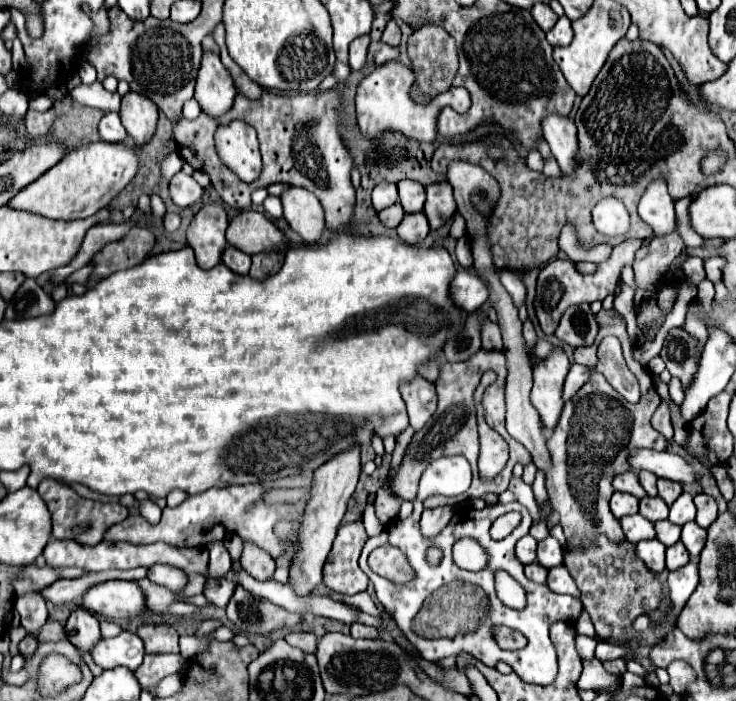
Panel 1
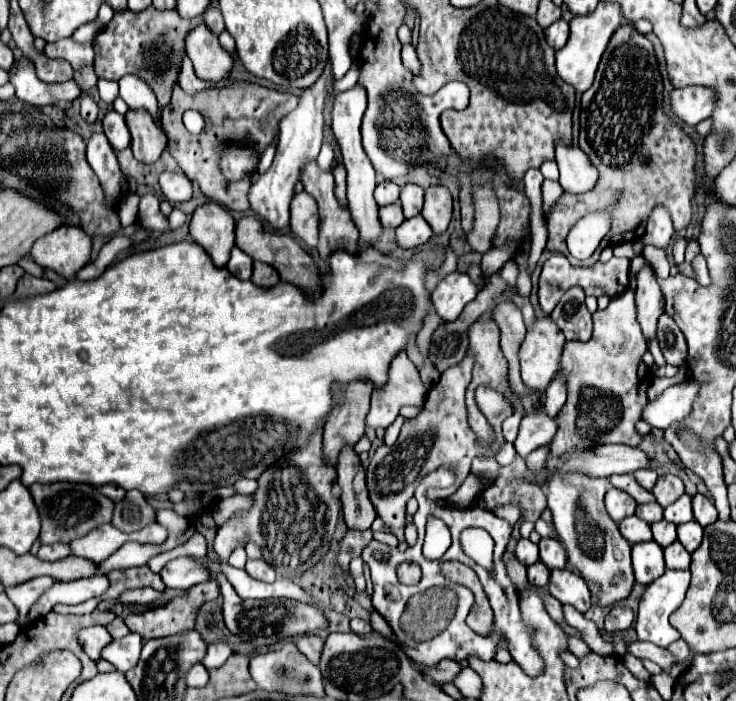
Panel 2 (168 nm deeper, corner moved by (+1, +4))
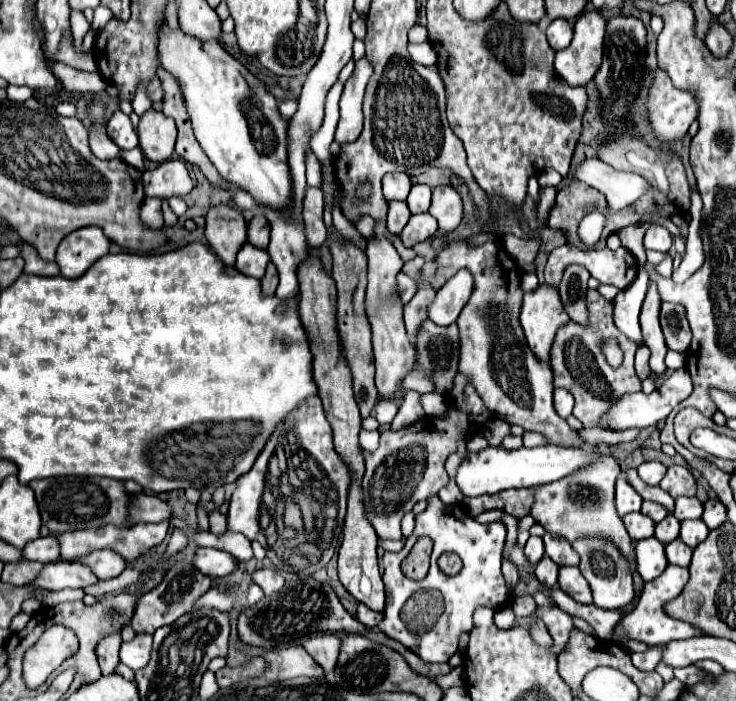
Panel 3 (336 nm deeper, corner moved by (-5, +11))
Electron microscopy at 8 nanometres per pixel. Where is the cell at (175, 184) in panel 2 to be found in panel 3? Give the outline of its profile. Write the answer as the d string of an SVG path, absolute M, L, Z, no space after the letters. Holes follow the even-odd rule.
M167 160L159 164L159 168L143 172L143 186L147 196L155 198L171 198L171 196L185 196L193 190L193 180L185 162L181 160Z

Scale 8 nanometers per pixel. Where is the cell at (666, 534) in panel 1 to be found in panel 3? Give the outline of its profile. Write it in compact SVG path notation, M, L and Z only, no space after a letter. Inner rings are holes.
M673 514L665 516L665 518L655 526L655 536L657 536L663 544L673 542L675 538L679 538L679 520L677 520Z

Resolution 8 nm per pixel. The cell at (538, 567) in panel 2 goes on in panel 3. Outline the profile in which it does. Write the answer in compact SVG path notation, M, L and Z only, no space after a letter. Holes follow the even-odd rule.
M543 556L535 566L535 576L539 578L541 584L545 584L547 588L553 588L557 586L557 570L559 566L553 560L549 560L549 556Z

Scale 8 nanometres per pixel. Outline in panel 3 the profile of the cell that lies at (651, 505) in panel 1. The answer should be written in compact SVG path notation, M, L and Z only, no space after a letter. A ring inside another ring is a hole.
M643 502L643 506L641 506L641 512L643 514L647 514L653 522L661 522L669 512L667 512L667 508L663 508L661 504L657 504L657 502Z

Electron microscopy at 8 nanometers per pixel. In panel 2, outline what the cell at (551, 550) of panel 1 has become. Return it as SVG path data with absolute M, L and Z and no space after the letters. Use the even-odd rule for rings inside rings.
M541 539L539 557L549 569L565 569L565 565L567 565L565 547L557 539Z

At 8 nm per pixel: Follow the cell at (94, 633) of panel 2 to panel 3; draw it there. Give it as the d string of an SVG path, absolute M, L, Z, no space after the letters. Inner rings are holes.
M111 632L111 634L107 634L99 640L95 652L97 652L103 674L113 674L115 672L115 664L119 662L119 646L121 646L119 632Z

